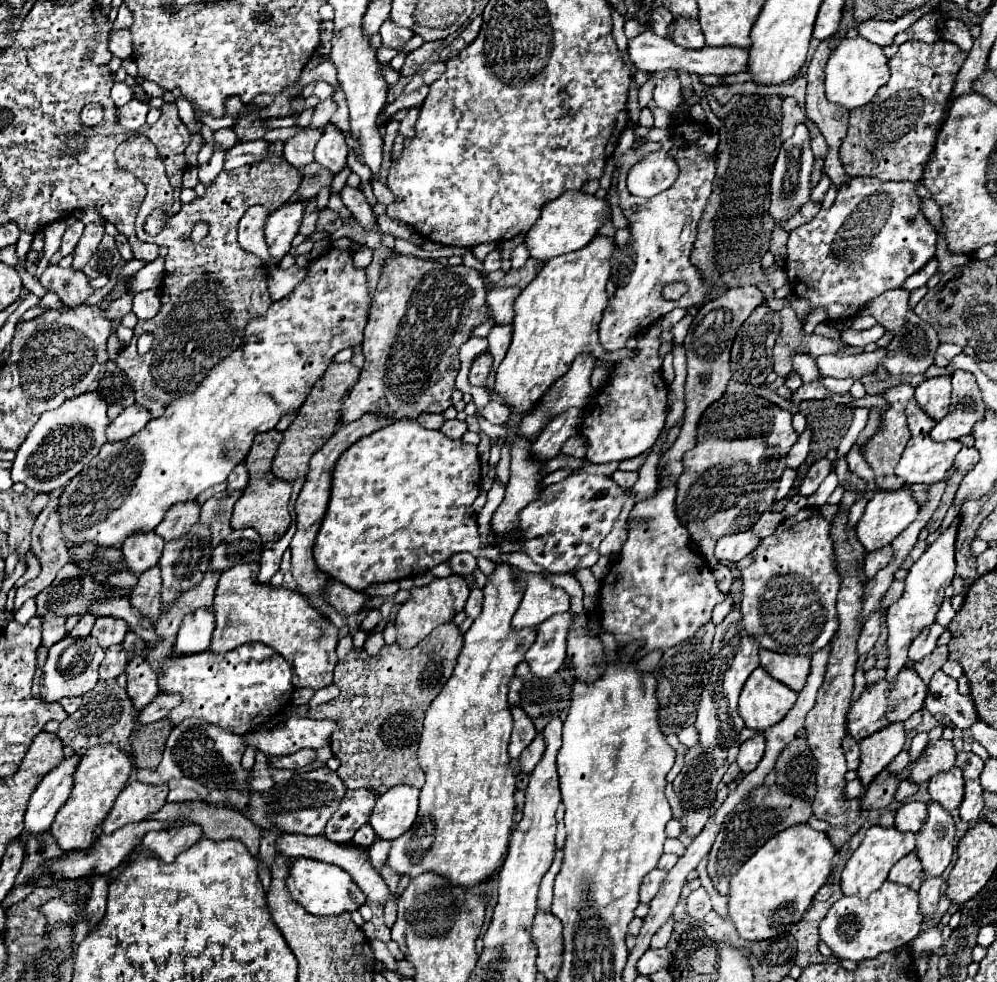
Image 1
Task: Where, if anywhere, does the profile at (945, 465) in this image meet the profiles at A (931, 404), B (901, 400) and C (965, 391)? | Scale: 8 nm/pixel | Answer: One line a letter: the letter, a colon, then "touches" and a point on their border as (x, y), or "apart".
A: apart
B: touches (900, 459)
C: touches (941, 441)

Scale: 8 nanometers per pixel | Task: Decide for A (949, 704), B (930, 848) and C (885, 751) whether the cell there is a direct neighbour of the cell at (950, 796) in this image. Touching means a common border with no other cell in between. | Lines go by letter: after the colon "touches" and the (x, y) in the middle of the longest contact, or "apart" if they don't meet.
A: apart
B: touches (940, 806)
C: apart

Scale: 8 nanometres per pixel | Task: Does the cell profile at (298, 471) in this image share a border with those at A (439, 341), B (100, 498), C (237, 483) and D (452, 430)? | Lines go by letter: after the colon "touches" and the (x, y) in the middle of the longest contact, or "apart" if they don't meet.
A: touches (347, 396)
B: touches (313, 386)
C: apart
D: apart

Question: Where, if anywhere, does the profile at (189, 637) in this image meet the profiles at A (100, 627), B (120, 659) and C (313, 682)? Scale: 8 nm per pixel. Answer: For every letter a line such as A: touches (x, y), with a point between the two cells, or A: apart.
A: apart
B: apart
C: touches (214, 626)

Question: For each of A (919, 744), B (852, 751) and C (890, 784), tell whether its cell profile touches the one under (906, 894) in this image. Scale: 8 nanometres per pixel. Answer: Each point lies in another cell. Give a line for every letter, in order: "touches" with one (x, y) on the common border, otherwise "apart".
A: apart
B: apart
C: apart

